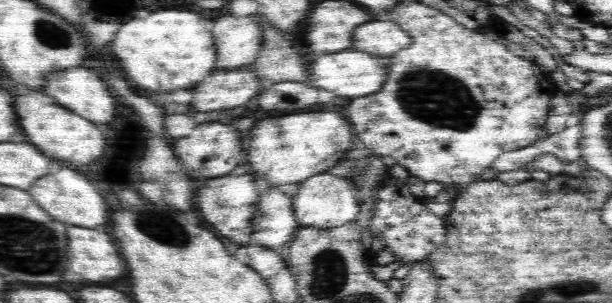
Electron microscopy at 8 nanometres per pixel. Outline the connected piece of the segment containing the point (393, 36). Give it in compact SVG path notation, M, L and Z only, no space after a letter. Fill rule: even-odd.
M384 18L362 24L353 32L354 48L362 52L386 56L406 49L413 42L412 36L394 21Z

